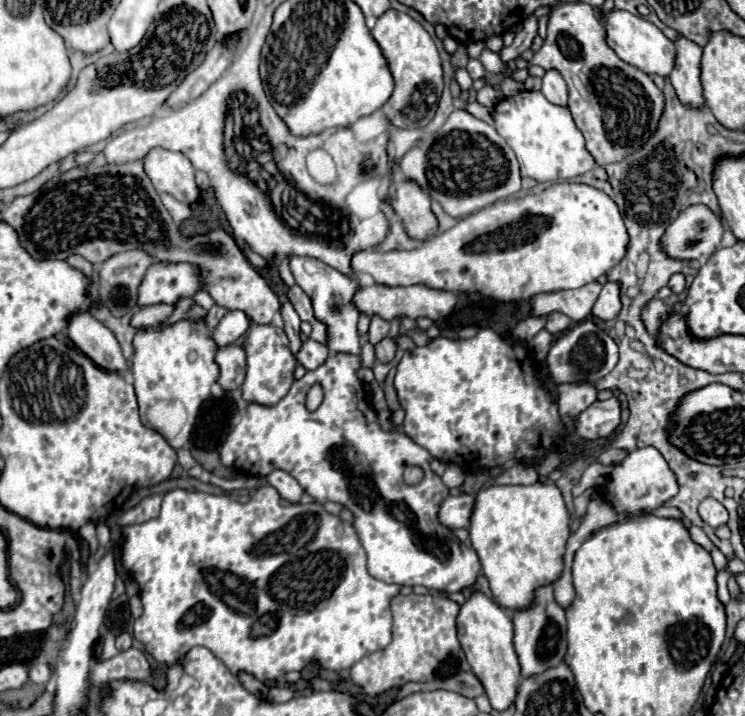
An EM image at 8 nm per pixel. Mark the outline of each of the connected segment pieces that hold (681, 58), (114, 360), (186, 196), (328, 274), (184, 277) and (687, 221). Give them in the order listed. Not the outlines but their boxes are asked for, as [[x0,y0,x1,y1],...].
[[670,38,704,108],[66,312,128,372],[144,148,200,204],[290,256,360,354],[138,264,202,306],[662,204,724,260]]

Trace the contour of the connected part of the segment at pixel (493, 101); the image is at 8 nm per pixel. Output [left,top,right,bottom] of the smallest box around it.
[476,86,504,108]

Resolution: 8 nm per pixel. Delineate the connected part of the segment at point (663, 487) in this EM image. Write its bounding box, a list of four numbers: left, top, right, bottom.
[606,446,678,518]

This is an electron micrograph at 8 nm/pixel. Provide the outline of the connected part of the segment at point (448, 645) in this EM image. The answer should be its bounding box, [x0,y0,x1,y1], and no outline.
[350,596,460,696]

